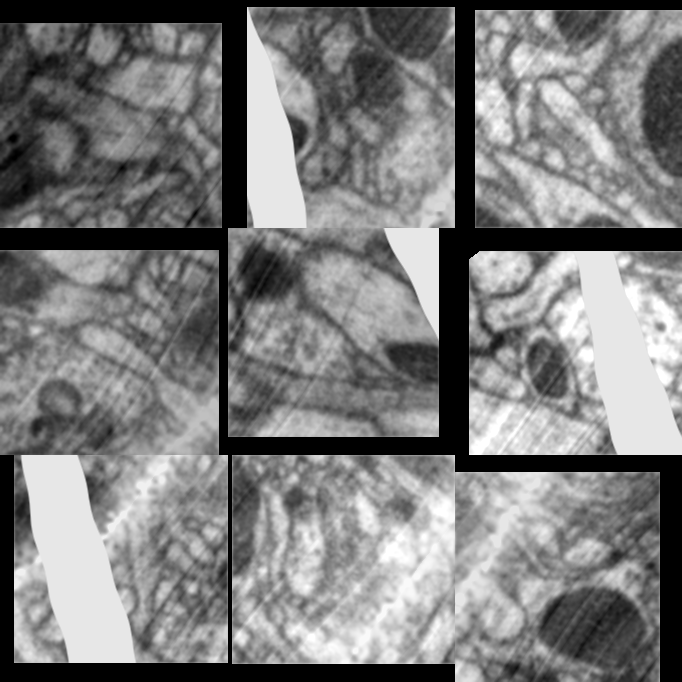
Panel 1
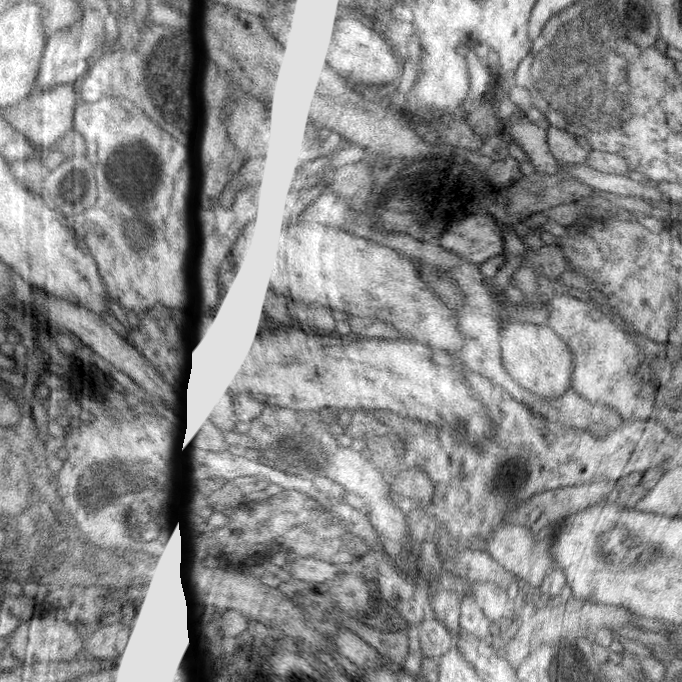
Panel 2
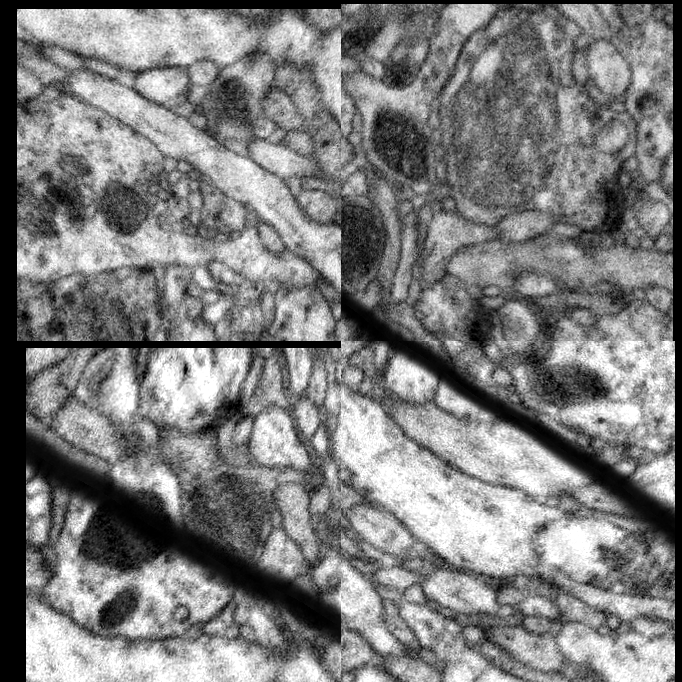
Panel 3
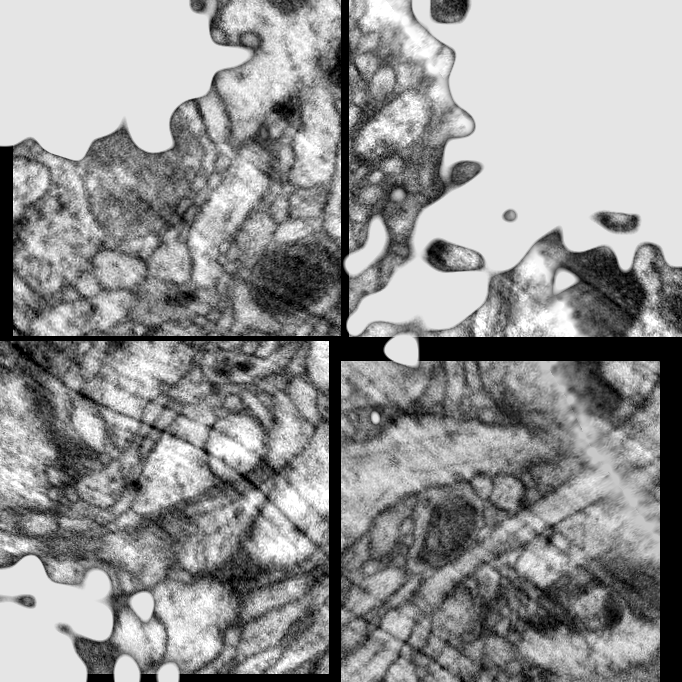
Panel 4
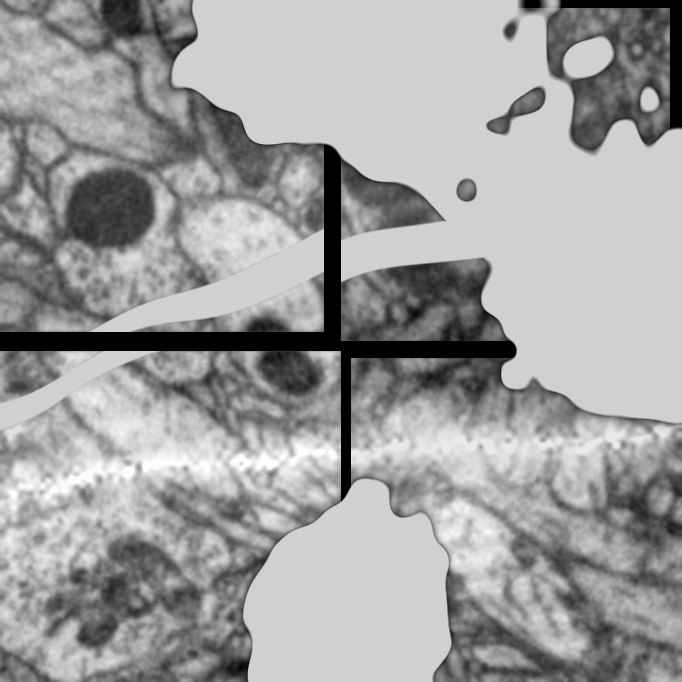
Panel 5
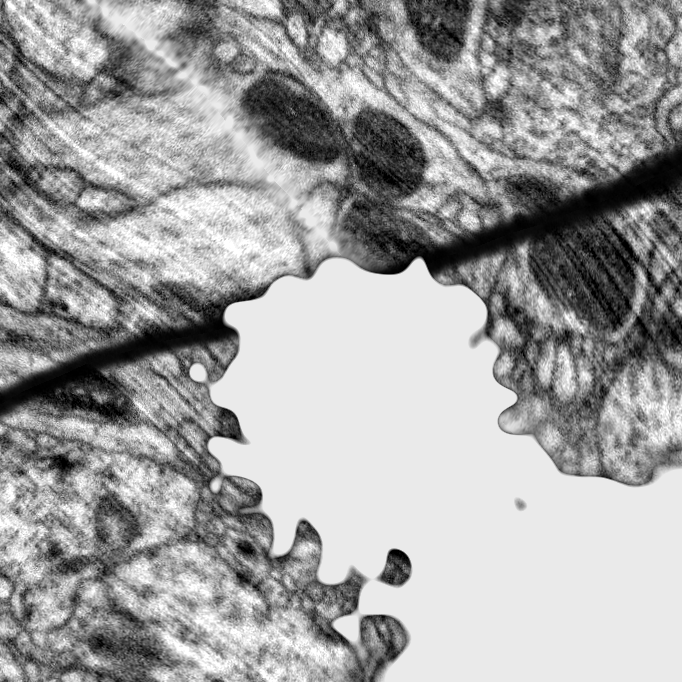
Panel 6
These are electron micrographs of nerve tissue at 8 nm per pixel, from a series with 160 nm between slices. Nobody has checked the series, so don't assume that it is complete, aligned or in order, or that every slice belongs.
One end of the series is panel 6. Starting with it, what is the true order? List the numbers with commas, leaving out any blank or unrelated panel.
6, 1, 5, 3, 4, 2

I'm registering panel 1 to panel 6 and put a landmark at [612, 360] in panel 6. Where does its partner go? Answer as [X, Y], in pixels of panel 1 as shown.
[199, 28]

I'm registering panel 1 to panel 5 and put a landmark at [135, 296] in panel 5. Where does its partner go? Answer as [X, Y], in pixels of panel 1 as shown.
[310, 372]

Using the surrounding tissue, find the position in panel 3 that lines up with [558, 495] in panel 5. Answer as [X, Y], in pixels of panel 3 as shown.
[445, 409]

